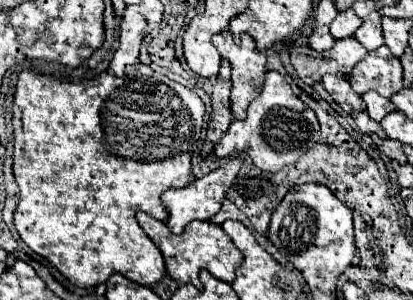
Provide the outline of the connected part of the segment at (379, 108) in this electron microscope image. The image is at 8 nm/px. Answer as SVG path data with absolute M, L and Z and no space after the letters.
M363 93L361 97L363 97L365 105L367 105L369 117L371 117L373 121L377 121L377 123L379 123L387 113L395 111L395 107L391 105L391 101L385 99L385 97L381 97L379 93Z

